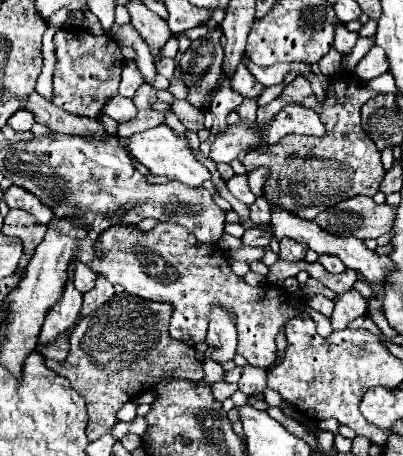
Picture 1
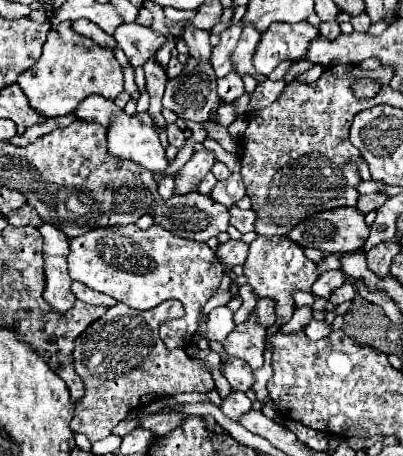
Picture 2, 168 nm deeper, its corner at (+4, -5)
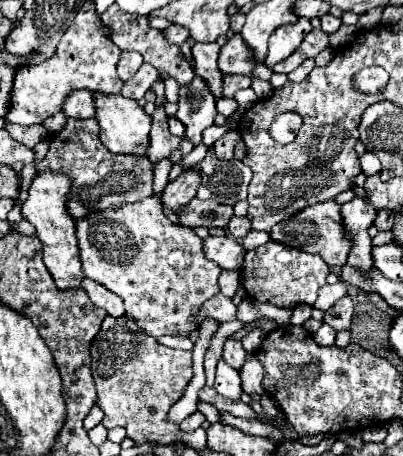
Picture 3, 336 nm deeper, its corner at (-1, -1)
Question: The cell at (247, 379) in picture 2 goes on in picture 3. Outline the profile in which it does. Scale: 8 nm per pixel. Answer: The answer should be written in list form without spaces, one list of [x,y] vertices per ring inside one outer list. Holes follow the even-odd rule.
[[[228,337],[226,345],[224,345],[224,355],[222,355],[224,361],[228,361],[228,365],[232,365],[234,369],[242,369],[244,361],[246,361],[246,351],[242,347],[242,341],[236,339],[236,337]]]

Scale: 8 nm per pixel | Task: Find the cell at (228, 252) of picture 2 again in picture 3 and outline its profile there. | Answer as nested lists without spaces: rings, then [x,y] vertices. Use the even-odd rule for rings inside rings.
[[[206,237],[204,257],[218,263],[222,269],[240,269],[244,263],[244,247],[234,237]]]

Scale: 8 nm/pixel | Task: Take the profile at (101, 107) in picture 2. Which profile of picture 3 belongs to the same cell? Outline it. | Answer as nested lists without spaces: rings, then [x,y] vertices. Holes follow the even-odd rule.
[[[88,89],[72,91],[62,103],[62,111],[72,119],[90,119],[90,117],[94,117],[96,111],[92,109],[92,91],[88,91]]]

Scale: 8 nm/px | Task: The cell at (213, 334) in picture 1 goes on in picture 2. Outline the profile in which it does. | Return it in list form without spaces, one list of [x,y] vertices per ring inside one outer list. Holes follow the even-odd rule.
[[[215,307],[209,313],[207,317],[207,339],[209,341],[223,343],[233,329],[235,329],[233,311],[229,311],[227,307]]]

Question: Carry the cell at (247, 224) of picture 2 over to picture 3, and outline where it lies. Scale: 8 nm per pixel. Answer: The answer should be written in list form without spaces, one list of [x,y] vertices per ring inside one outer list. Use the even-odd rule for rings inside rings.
[[[232,217],[228,223],[228,233],[236,239],[244,239],[246,233],[250,231],[250,221],[248,217]]]

